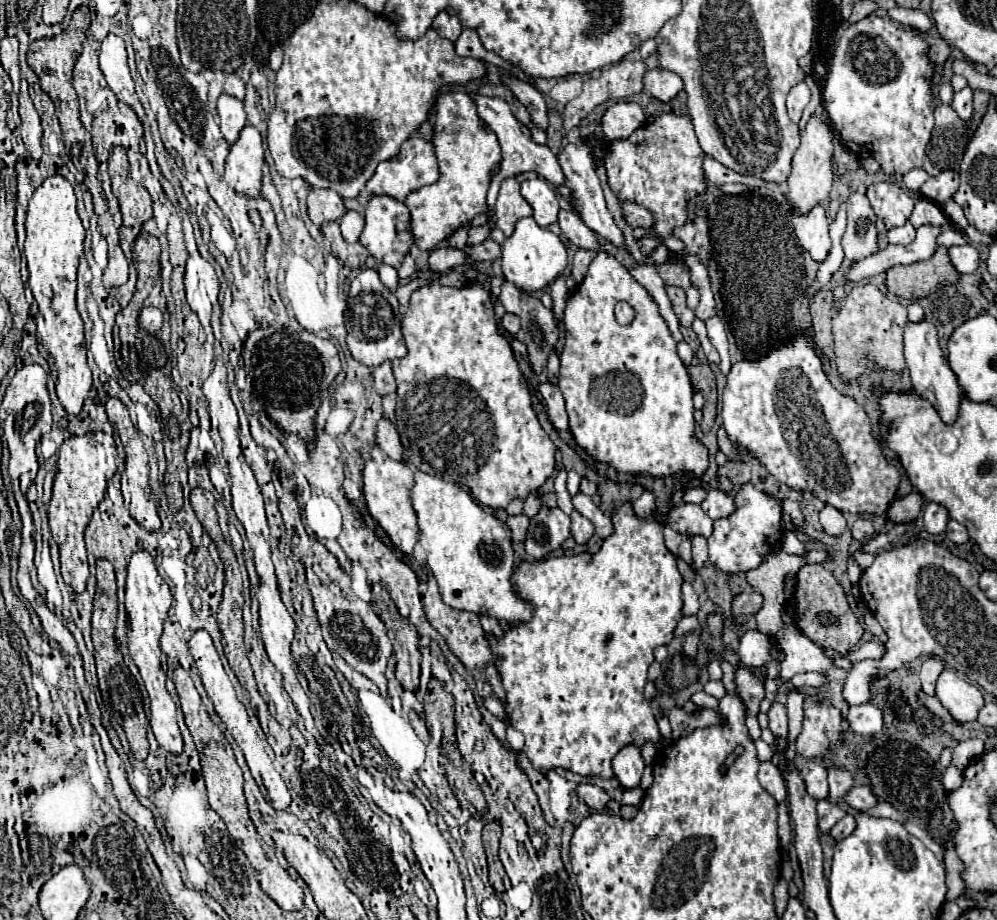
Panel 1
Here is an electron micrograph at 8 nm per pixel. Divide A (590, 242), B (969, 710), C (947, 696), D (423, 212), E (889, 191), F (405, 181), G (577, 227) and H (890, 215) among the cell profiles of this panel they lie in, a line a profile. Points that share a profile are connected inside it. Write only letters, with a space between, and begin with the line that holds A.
A G
B C
D
E H
F

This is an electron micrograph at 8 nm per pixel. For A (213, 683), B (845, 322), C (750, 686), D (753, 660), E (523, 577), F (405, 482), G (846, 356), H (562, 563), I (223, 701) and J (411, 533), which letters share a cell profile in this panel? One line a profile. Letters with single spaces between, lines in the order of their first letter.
A I
B G
C
D
E H
F J

